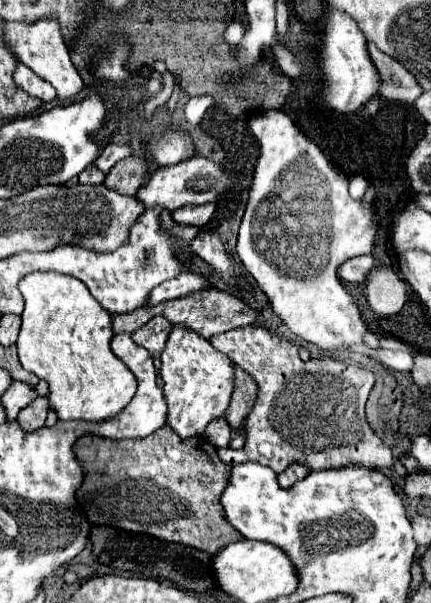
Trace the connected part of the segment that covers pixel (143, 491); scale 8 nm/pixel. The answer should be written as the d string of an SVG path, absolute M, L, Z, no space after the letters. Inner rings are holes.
M162 426L146 438L128 438L128 440L110 440L102 436L78 438L74 452L84 468L84 484L78 490L78 502L82 504L90 524L114 526L130 532L150 534L168 542L178 542L194 546L208 554L216 554L222 546L242 540L242 534L226 522L222 514L220 496L230 480L230 466L220 462L216 446L206 442L204 436L180 438L168 426Z

